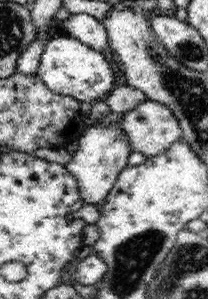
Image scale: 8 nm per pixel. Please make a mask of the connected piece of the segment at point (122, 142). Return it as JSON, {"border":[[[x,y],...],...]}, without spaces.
{"border":[[[111,122],[108,126],[87,127],[77,139],[79,146],[71,161],[65,164],[66,169],[77,179],[79,196],[83,204],[101,206],[119,173],[127,167],[128,159],[132,154],[129,149],[129,137],[125,135],[119,123]]]}

